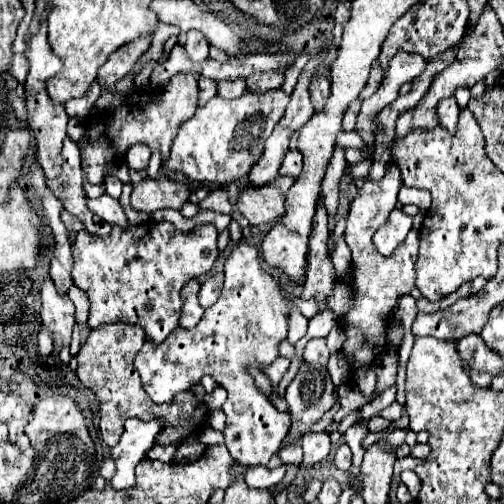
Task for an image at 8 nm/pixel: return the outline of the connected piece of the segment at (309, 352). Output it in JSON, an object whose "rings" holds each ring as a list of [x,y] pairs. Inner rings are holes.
{"rings":[[[315,338],[307,344],[305,348],[305,362],[313,364],[313,366],[327,366],[329,360],[329,348],[325,344],[325,338]]]}

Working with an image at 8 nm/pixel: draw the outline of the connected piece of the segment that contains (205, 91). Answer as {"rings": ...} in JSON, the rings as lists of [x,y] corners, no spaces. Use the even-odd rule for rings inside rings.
{"rings":[[[199,78],[199,104],[197,106],[203,106],[203,104],[207,104],[217,92],[217,82],[213,82],[213,80],[209,80],[209,78]]]}

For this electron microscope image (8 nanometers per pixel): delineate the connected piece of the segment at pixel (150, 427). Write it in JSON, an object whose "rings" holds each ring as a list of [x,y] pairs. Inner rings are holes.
{"rings":[[[129,418],[125,422],[125,432],[115,448],[111,448],[111,458],[115,462],[115,474],[109,486],[115,490],[127,490],[135,486],[135,466],[145,458],[147,450],[153,446],[155,436],[161,432],[161,420],[137,420]]]}

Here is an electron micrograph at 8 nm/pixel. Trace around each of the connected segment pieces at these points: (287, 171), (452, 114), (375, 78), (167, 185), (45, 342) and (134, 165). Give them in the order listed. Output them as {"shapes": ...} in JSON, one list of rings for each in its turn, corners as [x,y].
{"shapes":[[[[289,150],[285,160],[283,160],[283,166],[279,168],[279,176],[293,176],[293,178],[297,178],[299,172],[301,172],[301,164],[303,164],[301,160],[303,160],[303,156],[297,150]]],[[[453,96],[449,98],[443,98],[439,104],[437,104],[437,116],[439,116],[439,124],[443,128],[447,128],[449,132],[455,132],[457,130],[457,118],[459,118],[459,106],[455,102]]],[[[377,58],[377,60],[375,60],[372,64],[367,85],[359,95],[363,100],[369,98],[373,95],[374,92],[377,91],[383,79],[383,75],[383,69],[381,68],[381,65],[379,64],[379,60]]],[[[141,180],[133,186],[131,208],[139,212],[155,212],[161,208],[179,210],[189,200],[189,186],[175,180]]],[[[41,328],[41,332],[39,332],[37,350],[39,350],[39,356],[49,356],[51,350],[53,350],[53,338],[51,338],[51,334],[47,332],[47,328]]],[[[135,144],[125,154],[125,162],[131,170],[145,170],[149,158],[151,158],[151,150],[145,144]]]]}

